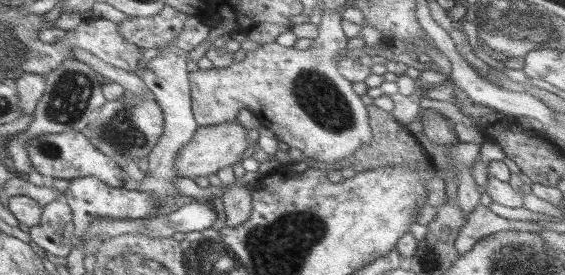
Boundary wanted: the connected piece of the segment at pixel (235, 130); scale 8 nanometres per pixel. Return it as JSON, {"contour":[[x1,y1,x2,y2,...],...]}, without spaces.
{"contour":[[238,121,198,127,193,137,177,152,177,159,173,163,177,176,193,180,195,177,208,178,209,175,217,174,219,169,233,167,243,159,243,152,248,147,248,132]]}

